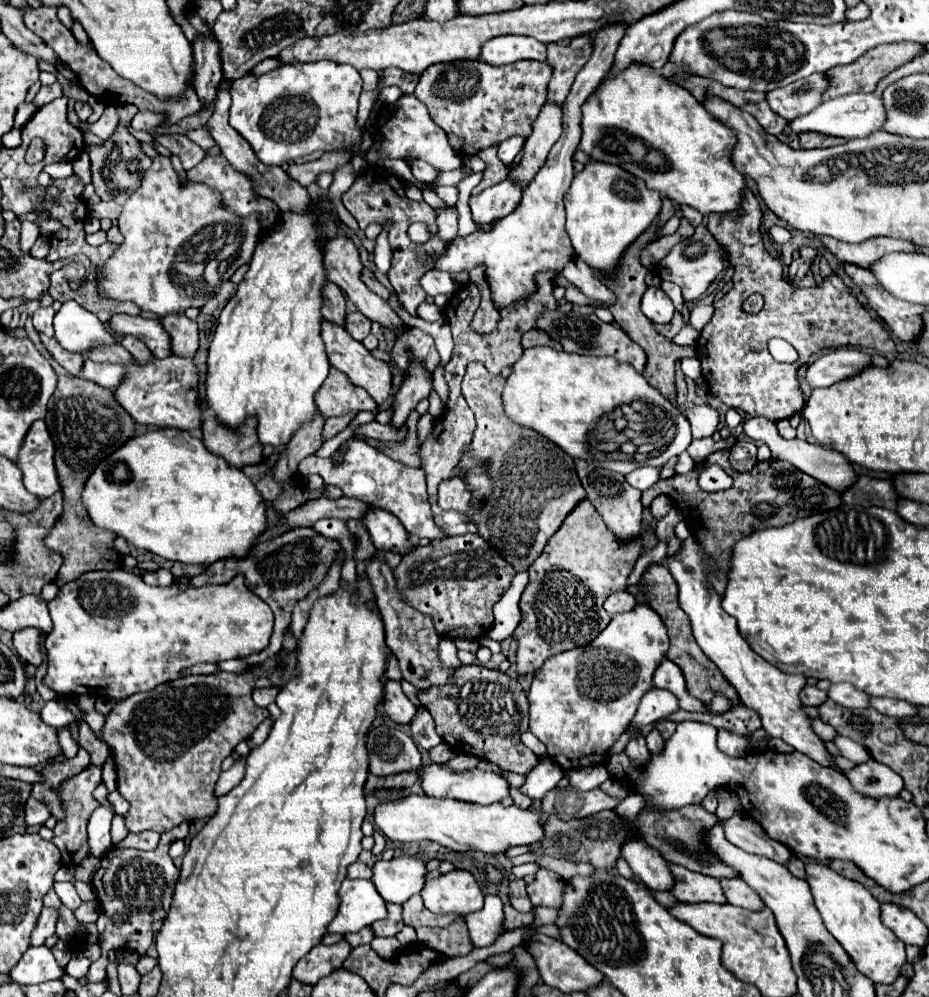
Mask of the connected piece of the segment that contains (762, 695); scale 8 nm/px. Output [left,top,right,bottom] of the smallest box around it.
[666,537,838,769]

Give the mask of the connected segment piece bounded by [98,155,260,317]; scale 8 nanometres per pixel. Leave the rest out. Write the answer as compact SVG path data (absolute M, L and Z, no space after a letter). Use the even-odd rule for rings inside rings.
M162 155L152 157L152 167L144 173L140 187L122 205L118 227L124 235L124 241L98 273L98 293L104 299L132 301L142 311L152 311L158 317L164 317L172 311L182 313L188 307L200 309L208 299L212 299L218 283L228 281L240 265L252 259L260 233L260 221L256 215L236 217L232 211L222 207L220 195L216 195L212 187L180 181L170 157ZM192 281L202 283L202 287L192 287Z

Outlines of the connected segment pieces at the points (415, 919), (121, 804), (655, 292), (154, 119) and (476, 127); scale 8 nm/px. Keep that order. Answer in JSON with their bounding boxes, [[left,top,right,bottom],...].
[[402,895,458,929],[110,791,130,815],[642,287,674,323],[132,111,164,131],[414,59,552,155]]

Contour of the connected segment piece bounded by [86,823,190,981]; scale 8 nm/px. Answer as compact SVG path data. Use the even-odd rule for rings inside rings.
M182 823L178 827L174 827L172 831L160 835L160 843L154 851L138 851L138 849L118 849L112 847L104 857L102 857L102 867L96 871L94 879L92 879L92 887L96 891L96 899L102 905L102 913L100 919L96 921L98 931L100 931L100 947L102 947L102 957L92 963L90 971L88 971L88 981L100 981L106 975L106 955L112 949L126 948L134 953L138 953L138 957L144 957L144 951L148 945L152 945L154 941L154 929L152 925L158 921L160 913L168 913L172 895L174 895L174 885L178 879L178 869L174 865L174 861L168 855L168 849L172 845L172 841L182 839L188 835L188 823ZM122 913L128 915L130 921L124 925L114 925L112 923L112 915Z

